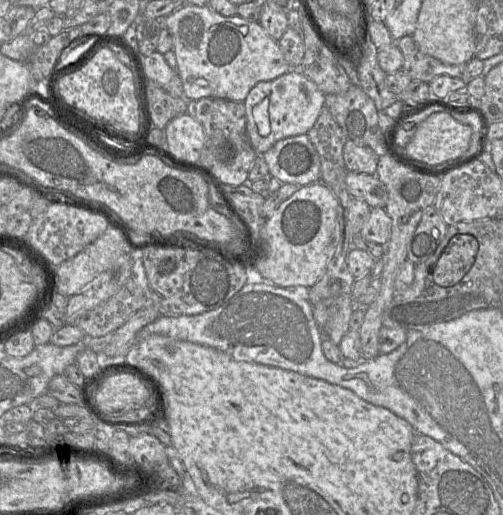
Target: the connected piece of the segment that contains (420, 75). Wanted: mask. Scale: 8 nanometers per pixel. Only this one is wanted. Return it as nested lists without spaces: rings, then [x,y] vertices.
[[[404,36],[396,42],[403,54],[402,69],[412,80],[429,83],[434,78],[447,75],[460,78],[466,84],[470,79],[467,64],[450,65],[421,52],[412,36]]]

